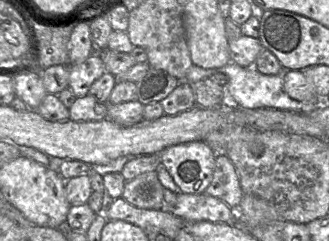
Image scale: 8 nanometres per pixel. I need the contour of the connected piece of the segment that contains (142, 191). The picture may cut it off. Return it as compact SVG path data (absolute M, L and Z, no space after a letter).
M149 171L126 181L121 197L138 208L163 209L164 188L157 171Z

